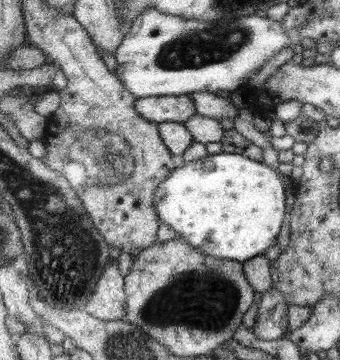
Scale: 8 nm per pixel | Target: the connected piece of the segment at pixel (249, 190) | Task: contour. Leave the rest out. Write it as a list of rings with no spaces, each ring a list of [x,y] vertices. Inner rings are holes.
[[[221,152],[177,167],[156,193],[157,216],[201,253],[245,262],[275,243],[285,215],[281,177],[249,157]]]

